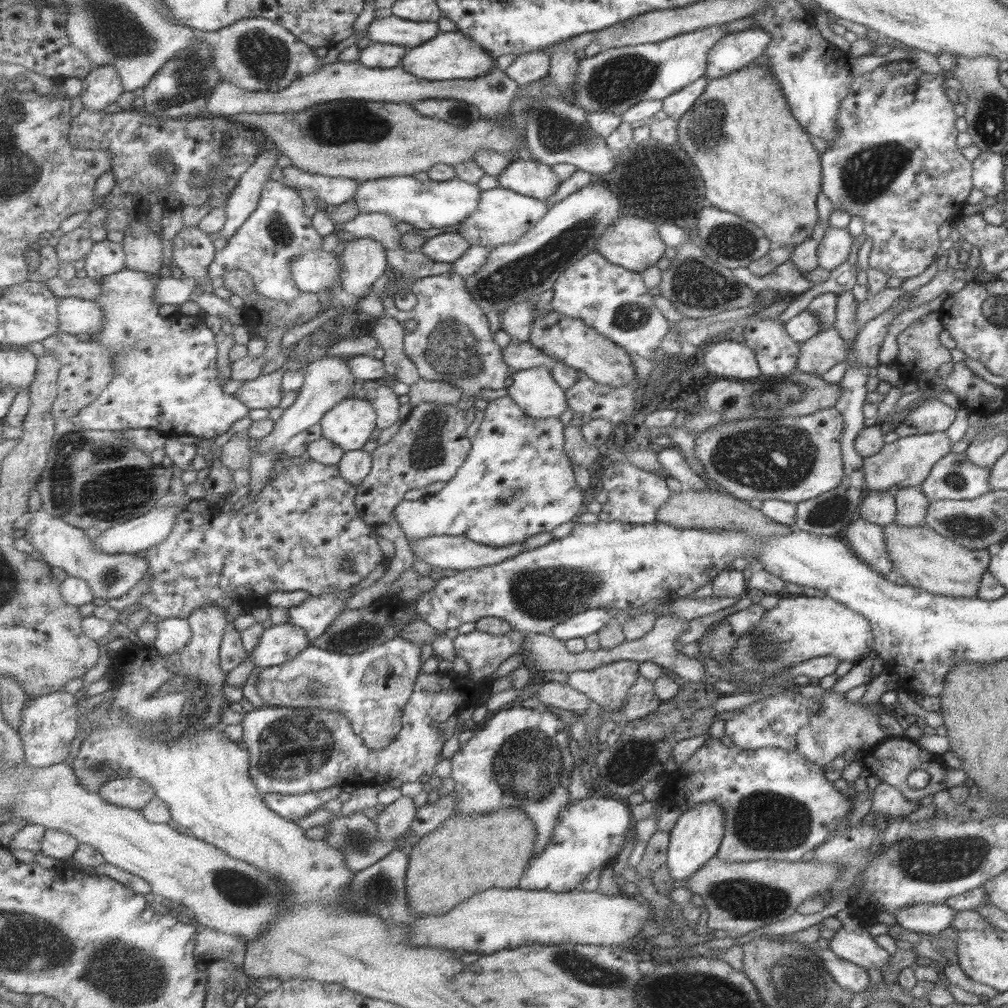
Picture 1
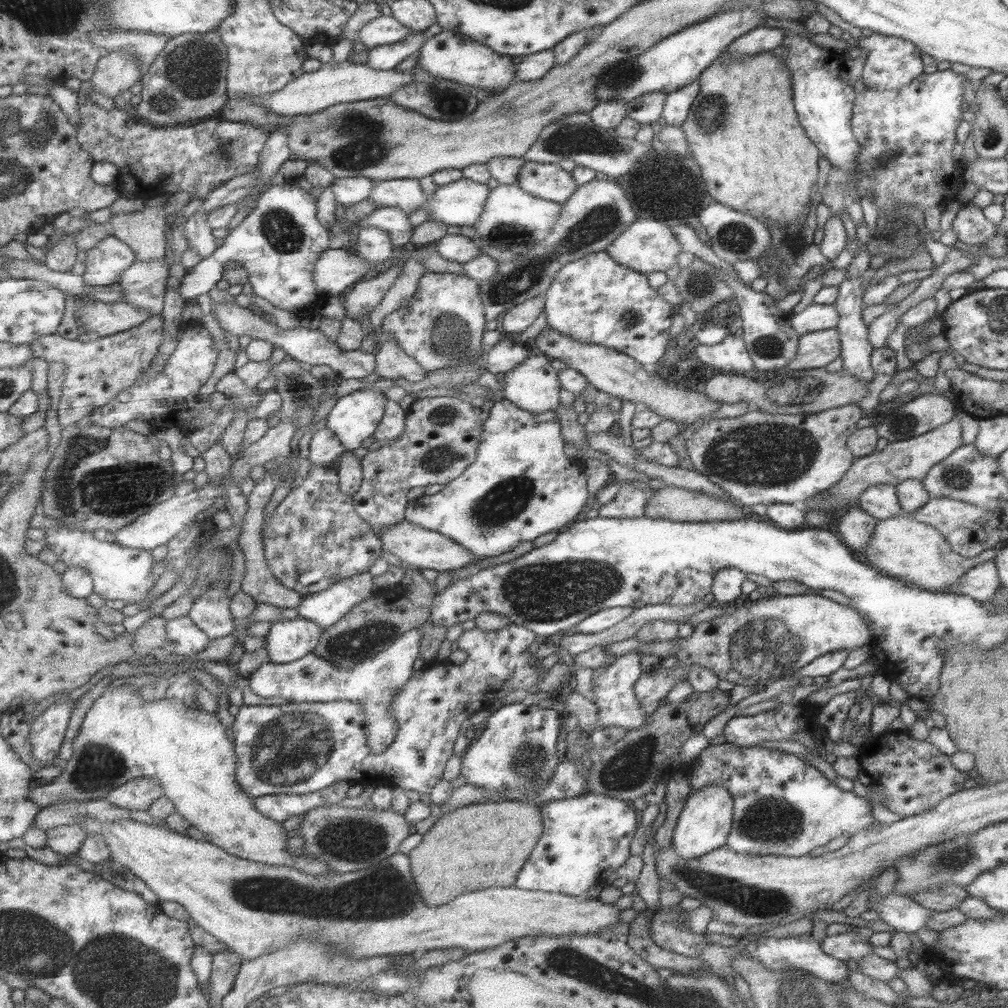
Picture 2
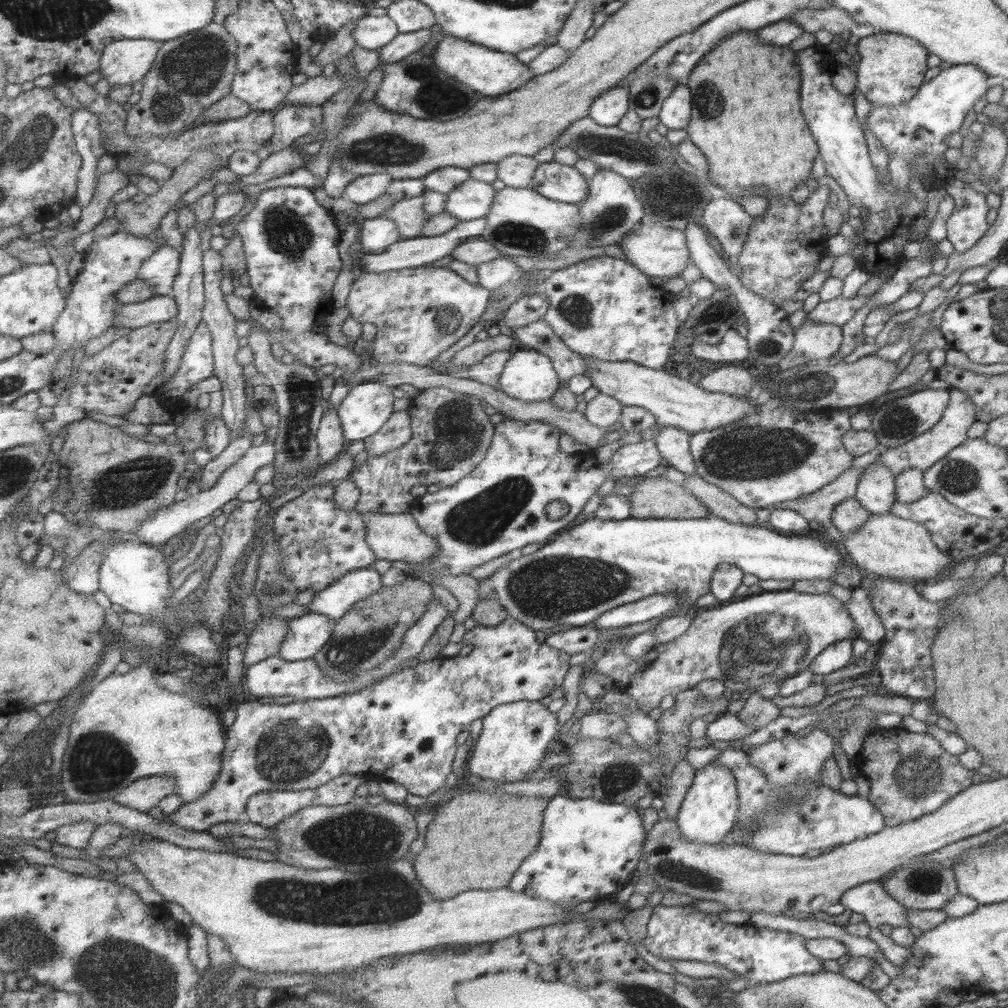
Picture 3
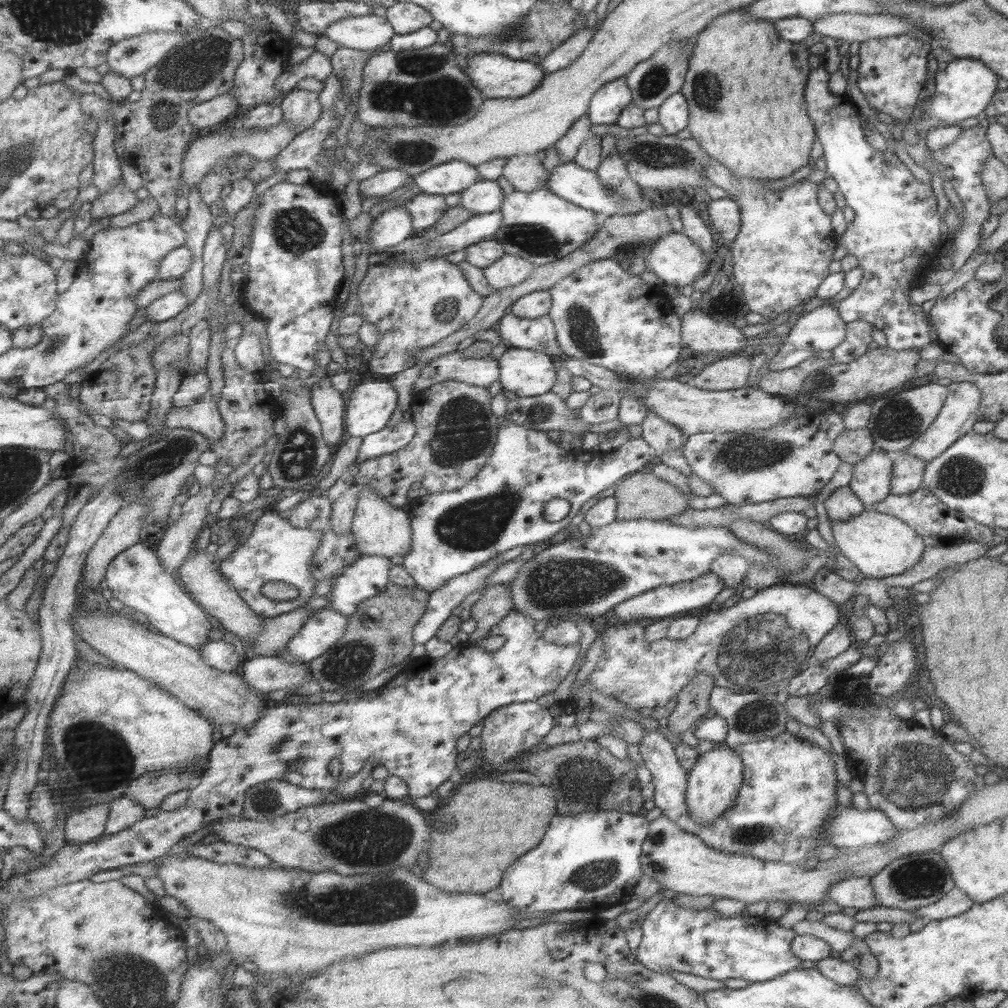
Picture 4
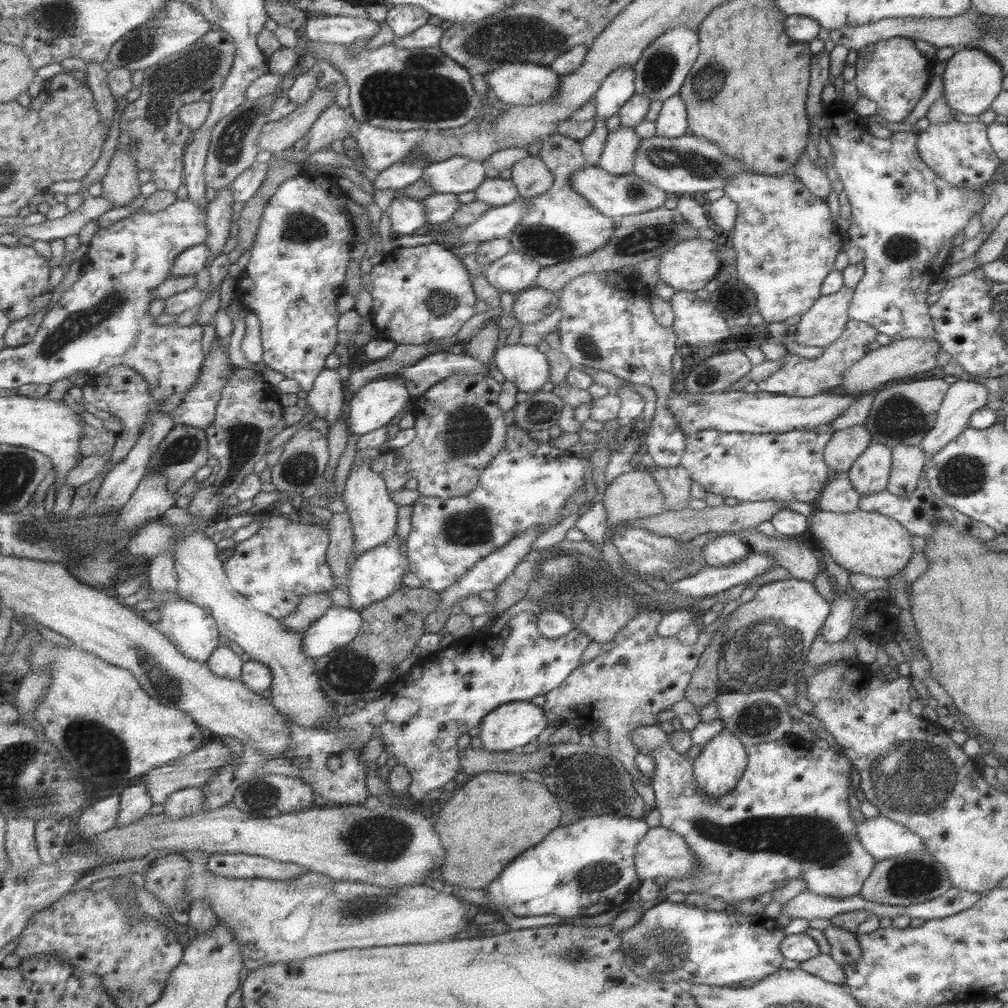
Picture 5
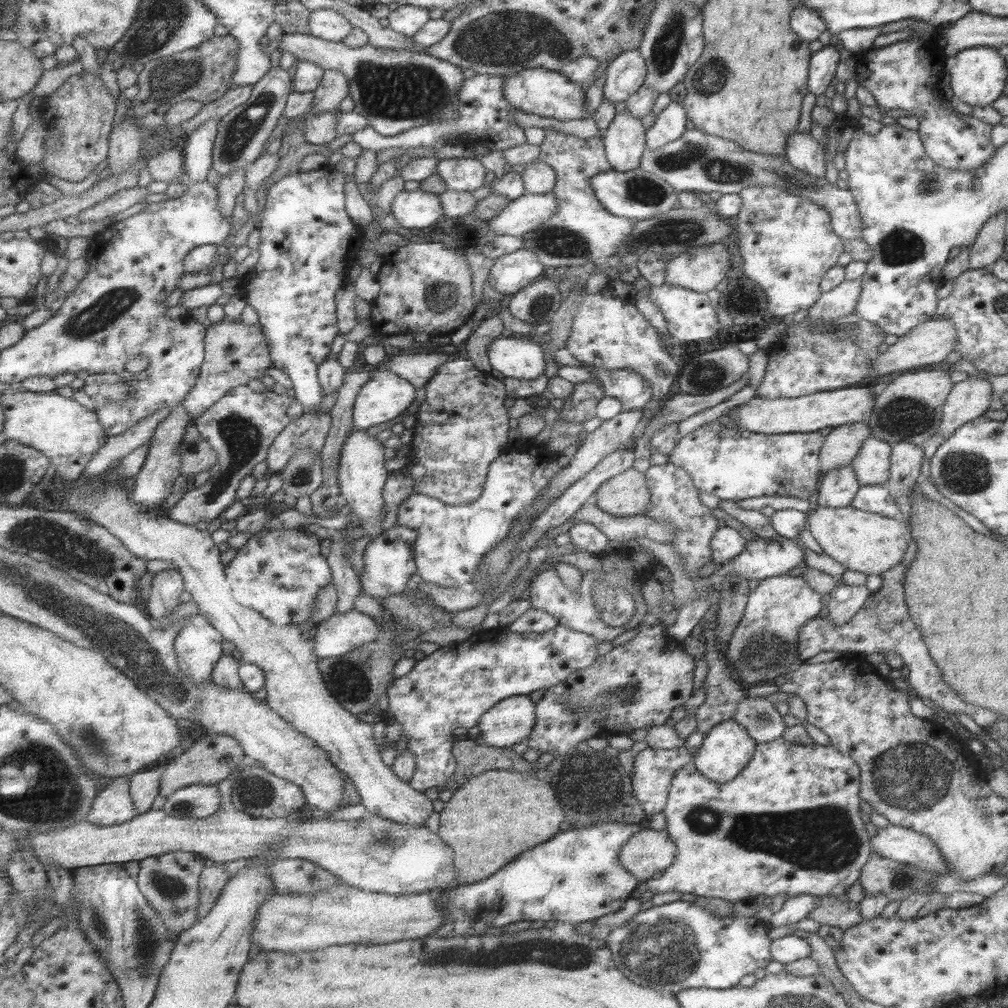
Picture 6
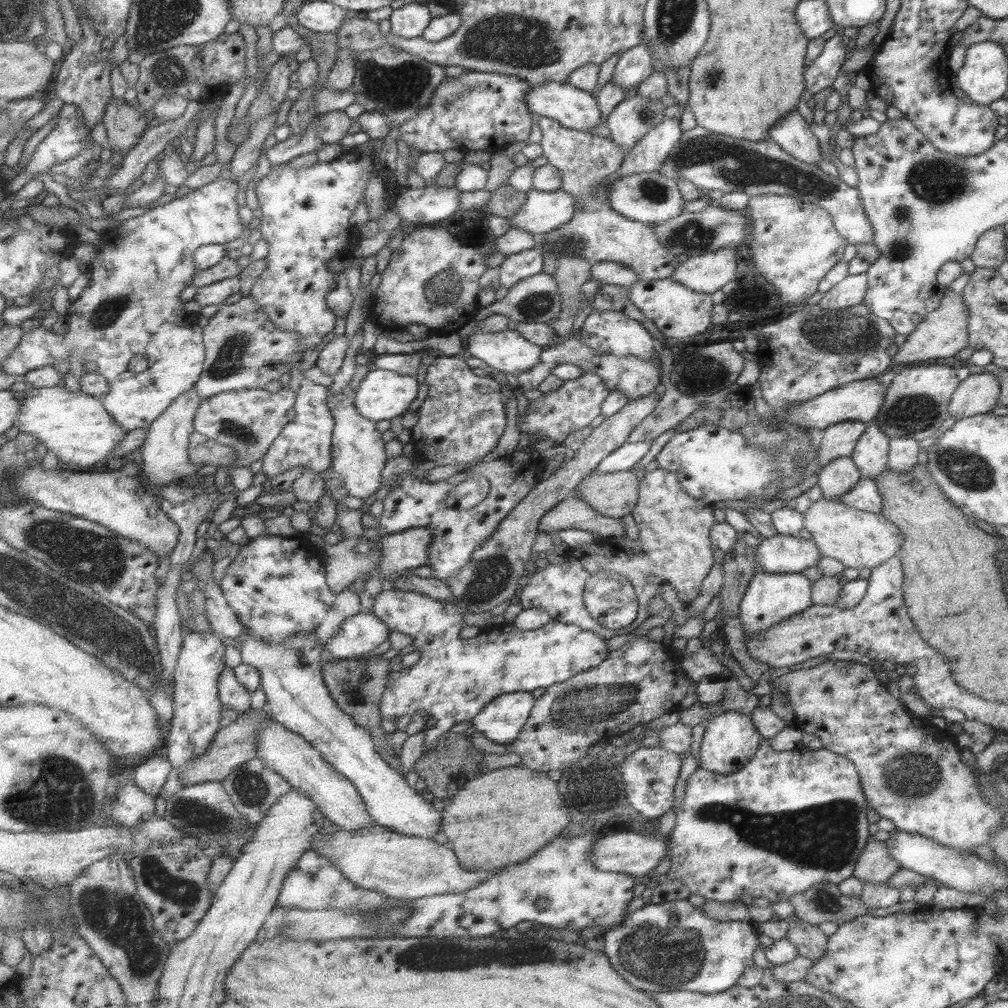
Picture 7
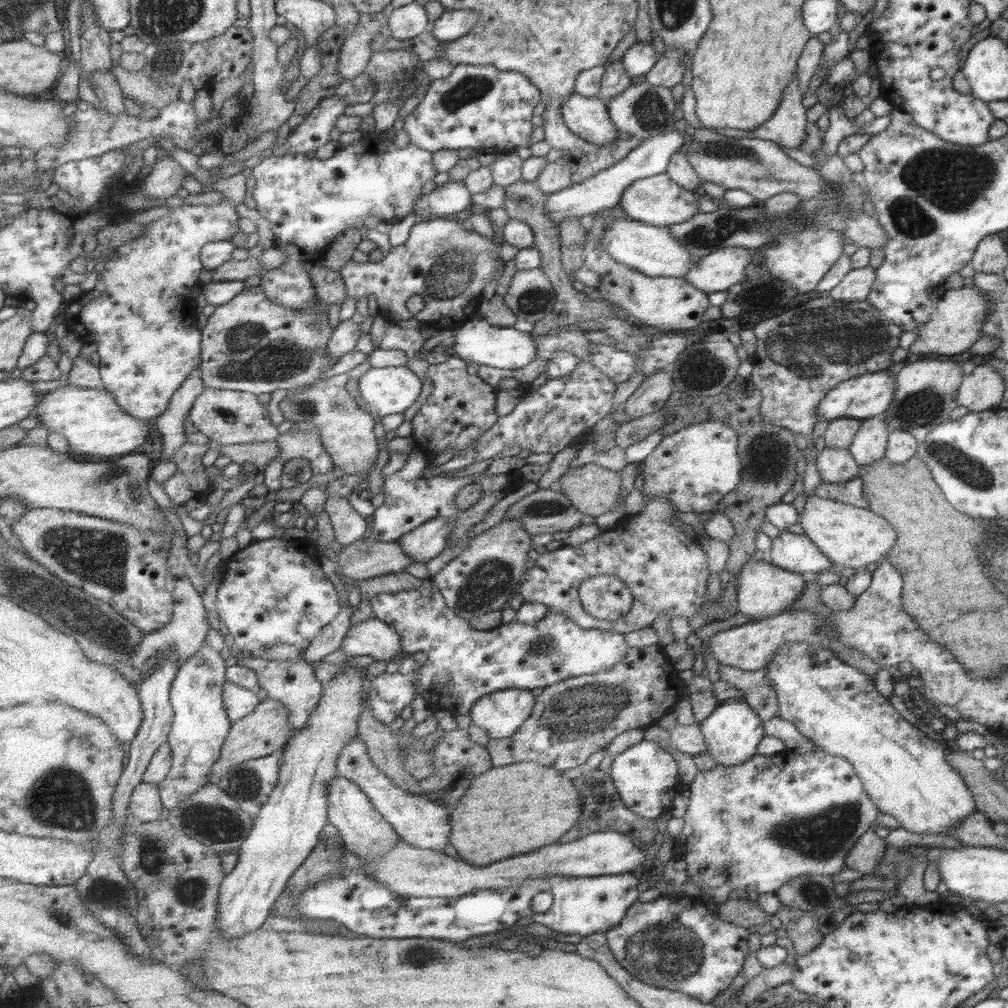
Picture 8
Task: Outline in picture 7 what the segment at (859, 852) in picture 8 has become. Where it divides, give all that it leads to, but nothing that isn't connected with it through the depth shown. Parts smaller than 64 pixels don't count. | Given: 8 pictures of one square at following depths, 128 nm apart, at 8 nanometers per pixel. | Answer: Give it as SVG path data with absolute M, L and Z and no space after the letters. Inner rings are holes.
M870 837L853 866L852 876L862 882L883 884L900 867L899 863L889 856L885 842Z

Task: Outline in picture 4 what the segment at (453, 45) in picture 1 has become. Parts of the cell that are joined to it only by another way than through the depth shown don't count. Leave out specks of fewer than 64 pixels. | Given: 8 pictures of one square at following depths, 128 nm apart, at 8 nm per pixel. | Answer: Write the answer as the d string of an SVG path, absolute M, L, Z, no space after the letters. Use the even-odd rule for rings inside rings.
M491 52L469 55L469 65L465 68L465 72L469 74L471 82L486 97L489 96L489 99L517 99L527 96L541 86L545 75L547 75L545 70L543 70L543 66L537 64L537 62L517 60L509 58L507 54Z

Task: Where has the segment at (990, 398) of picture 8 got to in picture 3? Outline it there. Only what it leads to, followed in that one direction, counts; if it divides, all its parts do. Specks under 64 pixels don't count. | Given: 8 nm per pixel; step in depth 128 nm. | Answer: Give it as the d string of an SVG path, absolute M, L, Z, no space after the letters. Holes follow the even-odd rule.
M949 387L947 406L945 406L941 418L923 434L899 446L883 448L876 460L881 466L889 468L889 470L893 472L894 477L897 476L899 472L907 470L907 468L917 468L917 470L925 472L925 470L932 464L935 464L937 460L941 460L949 450L953 450L955 446L959 446L959 444L967 438L967 429L975 421L975 406L973 406L973 402L967 398L967 394L961 392L959 388Z

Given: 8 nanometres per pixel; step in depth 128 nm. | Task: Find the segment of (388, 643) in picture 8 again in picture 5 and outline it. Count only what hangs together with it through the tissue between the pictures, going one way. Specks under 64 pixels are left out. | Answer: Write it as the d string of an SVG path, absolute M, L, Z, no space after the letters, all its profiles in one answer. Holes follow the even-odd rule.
M332 606L304 632L305 654L318 659L347 646L361 633L364 624L361 611Z

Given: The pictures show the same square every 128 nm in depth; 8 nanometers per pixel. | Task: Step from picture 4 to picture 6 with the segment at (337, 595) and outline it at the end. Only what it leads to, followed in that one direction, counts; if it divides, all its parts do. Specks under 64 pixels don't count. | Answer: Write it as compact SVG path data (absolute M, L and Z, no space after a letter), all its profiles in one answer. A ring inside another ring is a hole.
M395 525L383 534L372 539L363 552L365 560L364 570L360 579L362 580L364 594L373 596L376 600L401 594L409 590L411 576L418 572L418 564L415 555L419 532L408 526Z

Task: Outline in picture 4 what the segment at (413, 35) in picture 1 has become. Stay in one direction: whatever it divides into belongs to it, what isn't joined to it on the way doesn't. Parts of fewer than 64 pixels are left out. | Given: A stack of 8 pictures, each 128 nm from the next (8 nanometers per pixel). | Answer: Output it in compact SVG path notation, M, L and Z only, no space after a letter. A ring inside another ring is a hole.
M386 15L351 17L329 26L328 30L319 33L327 36L338 46L355 50L377 51L381 46L390 44L396 35L395 29Z

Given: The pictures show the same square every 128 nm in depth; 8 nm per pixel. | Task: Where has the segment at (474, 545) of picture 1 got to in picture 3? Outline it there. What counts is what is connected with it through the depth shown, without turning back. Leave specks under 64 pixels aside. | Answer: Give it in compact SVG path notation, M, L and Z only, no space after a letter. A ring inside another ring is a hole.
M369 512L365 517L367 523L367 542L377 558L381 560L401 560L405 563L425 564L431 562L439 552L439 541L433 535L427 535L412 513L385 514Z

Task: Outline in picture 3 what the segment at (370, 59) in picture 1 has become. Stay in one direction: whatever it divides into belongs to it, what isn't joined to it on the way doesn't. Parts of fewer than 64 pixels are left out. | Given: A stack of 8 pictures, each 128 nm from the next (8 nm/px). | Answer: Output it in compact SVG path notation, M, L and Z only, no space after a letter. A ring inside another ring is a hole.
M430 28L413 33L399 33L393 41L381 49L382 64L393 64L411 56L411 54L425 48L431 42Z

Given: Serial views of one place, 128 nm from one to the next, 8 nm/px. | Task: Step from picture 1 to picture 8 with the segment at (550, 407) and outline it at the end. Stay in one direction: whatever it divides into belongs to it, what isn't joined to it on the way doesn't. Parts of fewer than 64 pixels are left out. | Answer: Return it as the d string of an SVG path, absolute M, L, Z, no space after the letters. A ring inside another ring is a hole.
M477 316L465 324L461 324L456 330L453 349L458 357L470 364L480 366L485 364L495 368L517 369L523 368L535 361L540 351L536 346L533 334L521 332L513 326L493 326L491 322L482 316Z

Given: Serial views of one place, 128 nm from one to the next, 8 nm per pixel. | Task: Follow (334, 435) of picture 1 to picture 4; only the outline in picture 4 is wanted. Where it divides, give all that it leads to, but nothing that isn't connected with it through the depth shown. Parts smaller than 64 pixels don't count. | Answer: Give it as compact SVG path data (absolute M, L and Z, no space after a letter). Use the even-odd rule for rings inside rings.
M389 381L359 383L349 397L346 412L348 436L366 438L389 425L397 410L399 394Z

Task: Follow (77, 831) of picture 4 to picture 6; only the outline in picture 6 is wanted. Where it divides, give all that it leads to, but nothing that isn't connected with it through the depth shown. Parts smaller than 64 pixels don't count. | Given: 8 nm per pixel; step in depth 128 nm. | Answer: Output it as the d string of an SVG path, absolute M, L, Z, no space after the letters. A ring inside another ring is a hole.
M113 778L97 795L88 822L98 826L114 826L140 816L131 796L131 785L131 778Z

